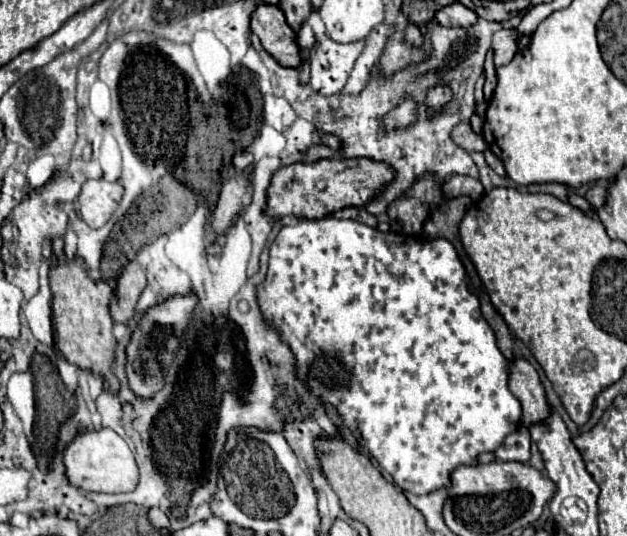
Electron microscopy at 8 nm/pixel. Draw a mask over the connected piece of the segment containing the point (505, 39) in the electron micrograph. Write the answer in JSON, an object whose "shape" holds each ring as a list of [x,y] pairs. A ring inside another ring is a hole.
{"shape":[[[499,30],[493,34],[493,40],[491,40],[491,48],[493,48],[493,54],[495,54],[495,66],[503,66],[503,64],[509,64],[513,60],[513,56],[517,54],[519,50],[519,32],[517,30]]]}

